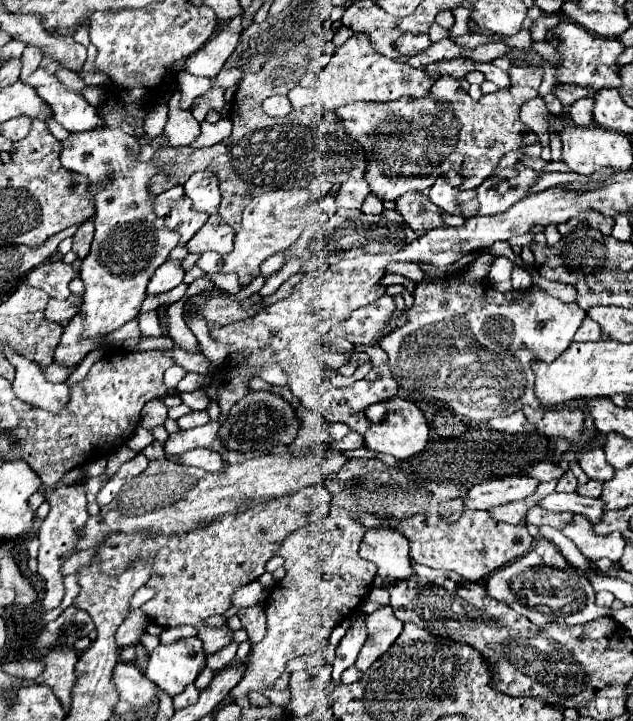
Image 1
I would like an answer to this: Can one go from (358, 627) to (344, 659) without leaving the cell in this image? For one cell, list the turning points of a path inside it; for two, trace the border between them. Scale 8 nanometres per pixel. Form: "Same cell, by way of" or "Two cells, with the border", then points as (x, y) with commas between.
Same cell, by way of (350, 646)

